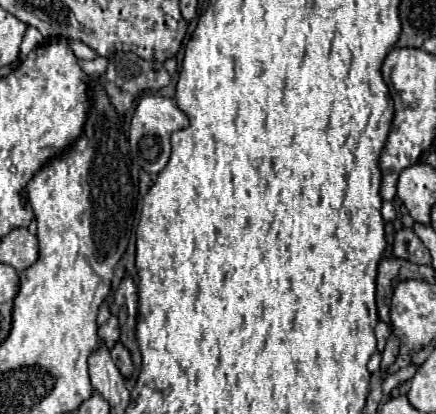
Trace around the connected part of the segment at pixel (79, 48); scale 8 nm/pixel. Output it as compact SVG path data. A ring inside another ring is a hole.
M68 39L68 45L70 45L70 49L74 51L74 55L76 55L76 57L80 57L80 59L96 59L96 57L98 57L98 53L96 53L96 51L92 51L88 45L84 45L82 41Z

